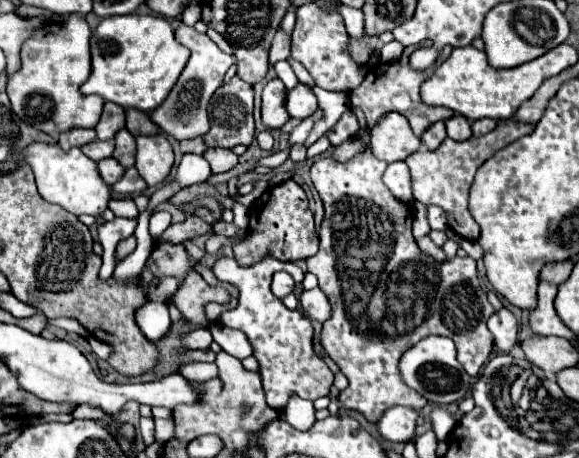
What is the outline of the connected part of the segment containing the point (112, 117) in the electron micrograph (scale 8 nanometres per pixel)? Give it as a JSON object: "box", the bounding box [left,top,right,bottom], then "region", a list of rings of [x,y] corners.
{"box":[94,103,126,139],"region":[[[106,103],[102,117],[94,129],[96,129],[98,139],[110,139],[124,127],[124,123],[126,123],[124,107],[118,107],[116,103]]]}

